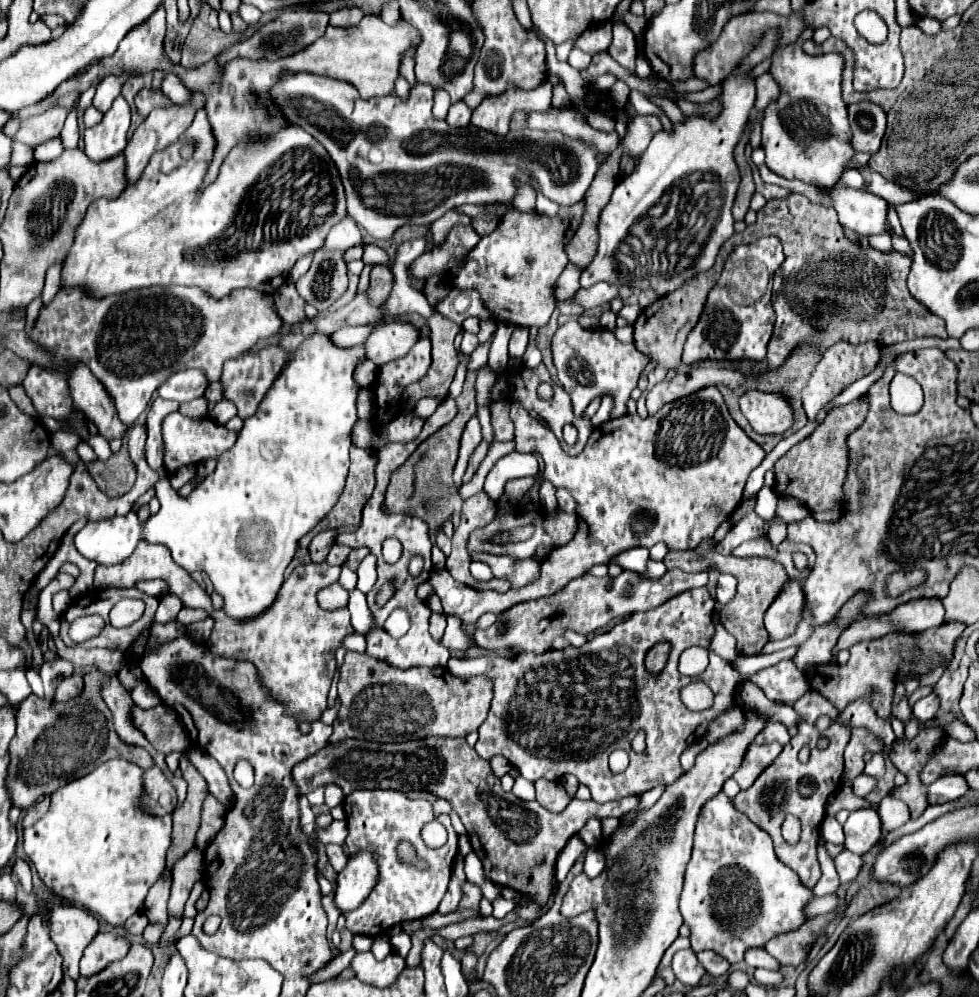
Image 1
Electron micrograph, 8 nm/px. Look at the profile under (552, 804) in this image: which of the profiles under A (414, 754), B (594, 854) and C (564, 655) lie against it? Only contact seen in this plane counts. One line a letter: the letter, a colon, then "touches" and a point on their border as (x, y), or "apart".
A: touches (552, 811)
B: apart
C: touches (548, 780)

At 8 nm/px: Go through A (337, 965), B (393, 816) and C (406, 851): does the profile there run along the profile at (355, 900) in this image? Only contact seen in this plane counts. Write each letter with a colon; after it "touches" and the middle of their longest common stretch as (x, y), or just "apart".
A: apart
B: touches (375, 884)
C: apart

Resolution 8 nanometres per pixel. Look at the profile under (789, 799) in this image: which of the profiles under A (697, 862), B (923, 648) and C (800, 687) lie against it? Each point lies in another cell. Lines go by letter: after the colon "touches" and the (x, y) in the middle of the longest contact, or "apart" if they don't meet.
A: touches (772, 844)
B: touches (826, 698)
C: touches (802, 695)

